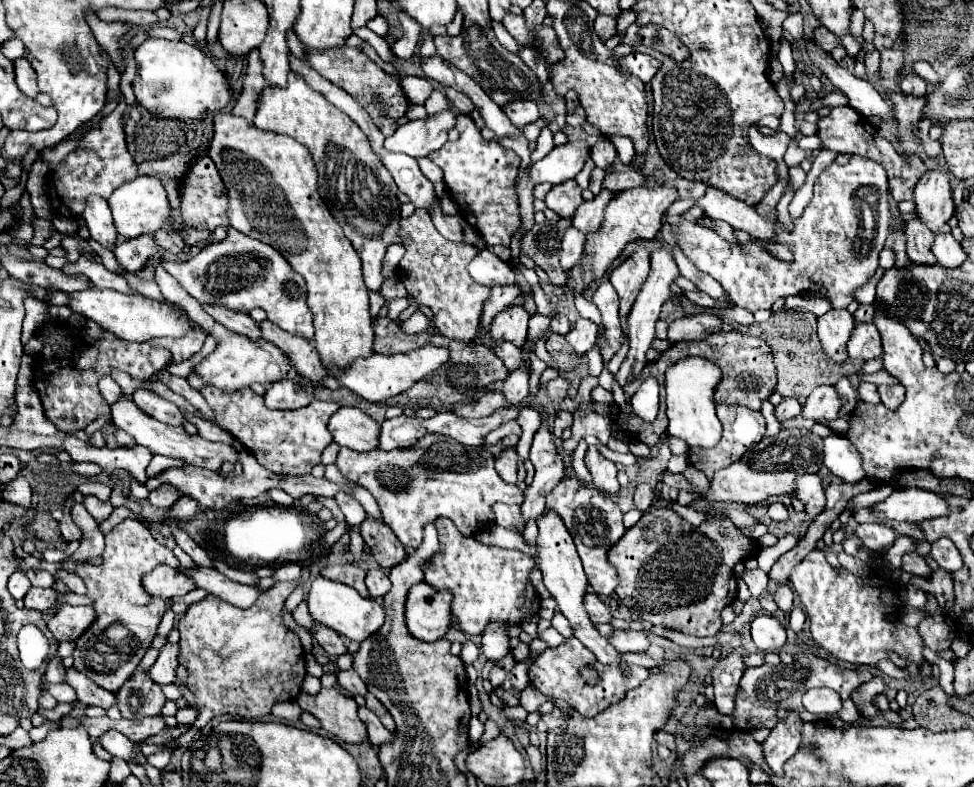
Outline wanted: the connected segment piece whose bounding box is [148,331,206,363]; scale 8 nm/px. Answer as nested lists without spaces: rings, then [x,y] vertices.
[[[188,331],[184,337],[180,339],[152,339],[148,341],[154,347],[164,347],[170,351],[172,363],[180,363],[186,361],[190,357],[194,357],[196,353],[200,353],[202,345],[204,345],[206,333],[196,333],[196,331]]]

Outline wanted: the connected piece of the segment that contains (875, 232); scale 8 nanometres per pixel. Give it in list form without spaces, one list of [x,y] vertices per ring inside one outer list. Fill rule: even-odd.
[[[756,127],[750,129],[750,145],[764,157],[776,161],[776,185],[754,205],[756,213],[774,223],[776,235],[772,239],[752,239],[750,243],[738,245],[720,237],[716,231],[706,229],[698,223],[680,221],[674,227],[676,243],[682,247],[686,257],[702,271],[712,275],[724,291],[734,299],[738,307],[748,311],[770,309],[774,301],[804,291],[824,295],[834,309],[848,307],[854,301],[854,291],[864,287],[878,269],[878,253],[884,249],[888,235],[892,233],[892,211],[888,197],[888,177],[884,167],[864,155],[852,155],[846,165],[832,163],[814,183],[814,197],[806,205],[798,219],[792,219],[792,229],[786,231],[778,221],[778,201],[786,189],[786,163],[784,151],[790,145],[786,133],[774,137],[760,135]],[[768,243],[786,245],[794,261],[780,261],[770,255],[764,247]]]

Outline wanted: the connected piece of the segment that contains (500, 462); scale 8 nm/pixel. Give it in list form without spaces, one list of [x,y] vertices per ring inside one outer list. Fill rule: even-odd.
[[[506,449],[496,457],[496,471],[506,483],[518,483],[516,469],[518,469],[518,453],[516,451]]]

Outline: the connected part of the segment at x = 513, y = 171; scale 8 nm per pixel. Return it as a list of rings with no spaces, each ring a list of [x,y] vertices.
[[[456,115],[456,129],[460,133],[460,139],[446,141],[438,151],[432,151],[428,157],[444,171],[444,183],[448,187],[450,197],[458,205],[460,215],[474,229],[478,229],[480,237],[486,241],[486,249],[496,253],[502,261],[508,261],[510,239],[522,225],[518,211],[518,195],[514,191],[520,157],[514,151],[500,147],[498,141],[482,139],[476,123],[468,115]]]

